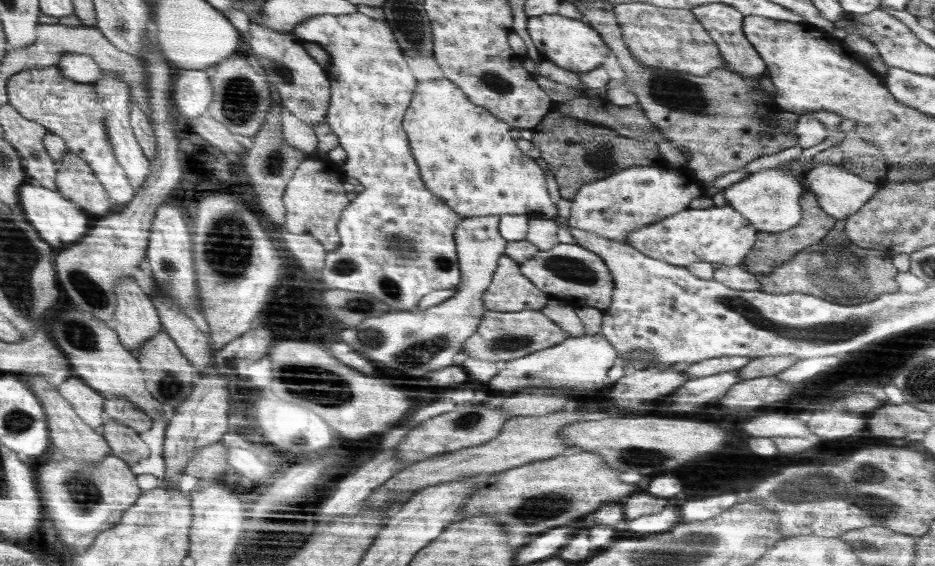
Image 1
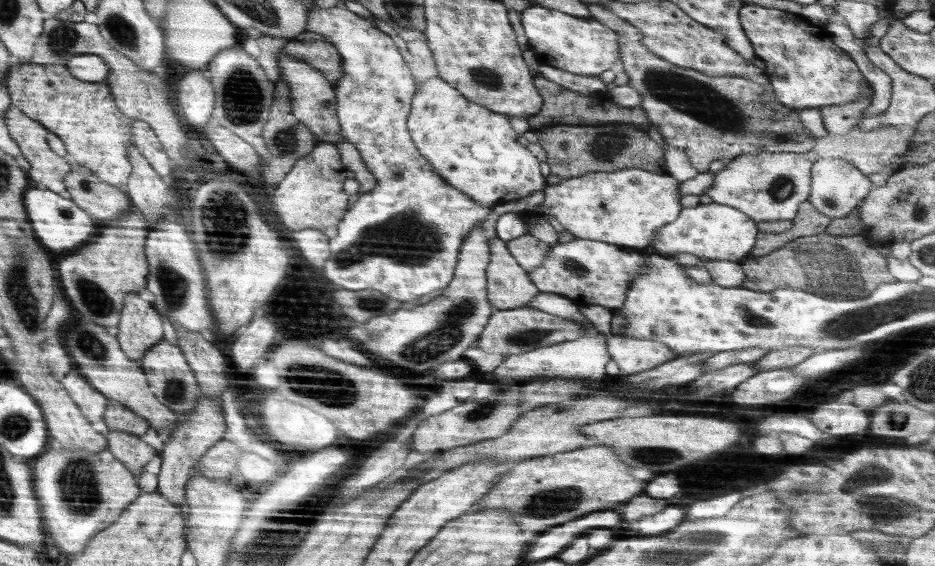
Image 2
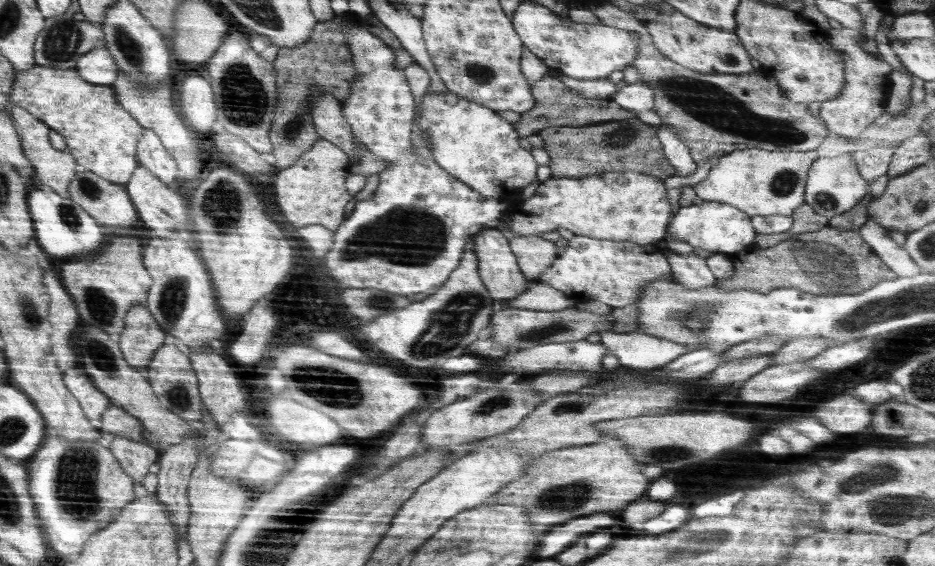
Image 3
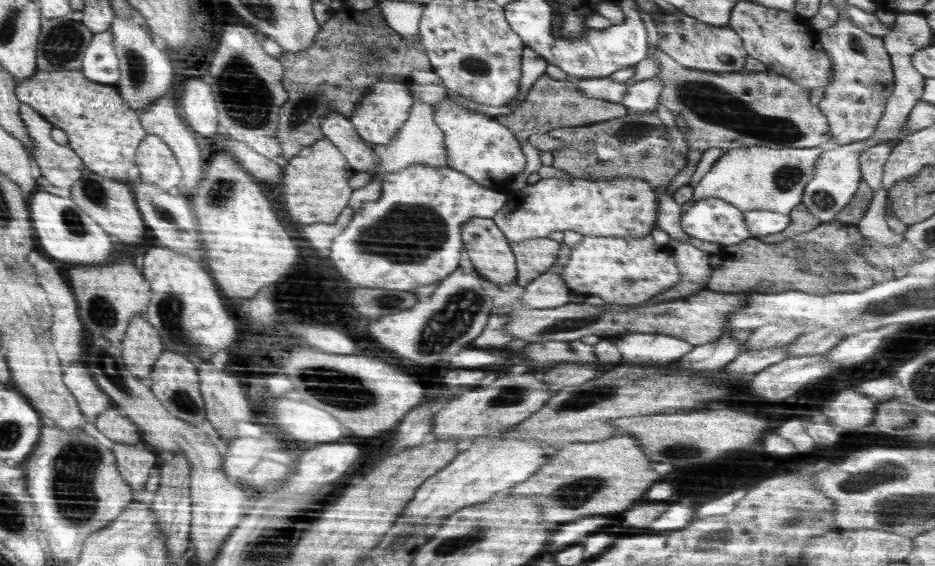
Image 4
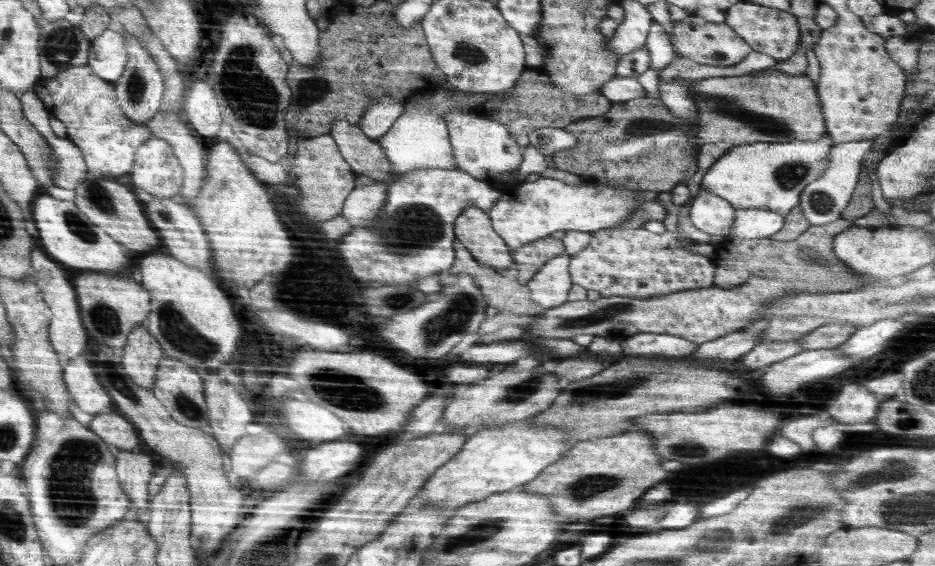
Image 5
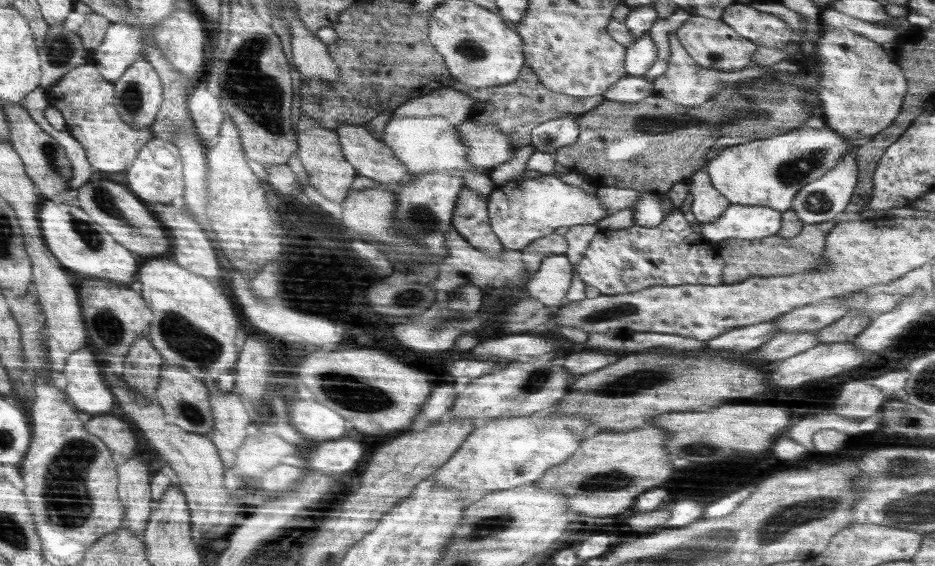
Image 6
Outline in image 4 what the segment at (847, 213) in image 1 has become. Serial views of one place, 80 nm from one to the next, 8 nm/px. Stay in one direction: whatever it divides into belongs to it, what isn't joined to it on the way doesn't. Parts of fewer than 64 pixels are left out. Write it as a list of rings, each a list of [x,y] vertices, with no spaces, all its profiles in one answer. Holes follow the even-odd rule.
[[[868,140],[838,145],[832,150],[823,151],[818,162],[815,164],[814,178],[806,184],[802,204],[808,209],[812,217],[822,223],[834,221],[838,212],[849,204],[852,197],[859,189],[861,181],[858,156],[868,148]]]

